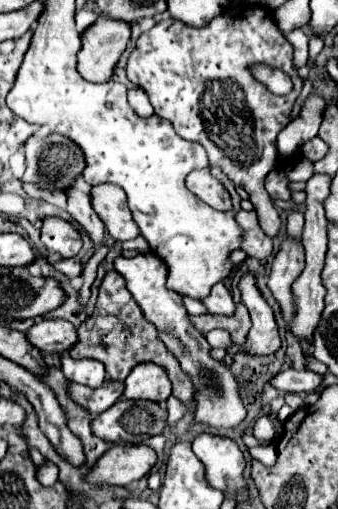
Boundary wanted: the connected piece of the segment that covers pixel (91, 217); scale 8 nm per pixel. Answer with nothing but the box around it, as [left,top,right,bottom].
[65,186,105,248]

